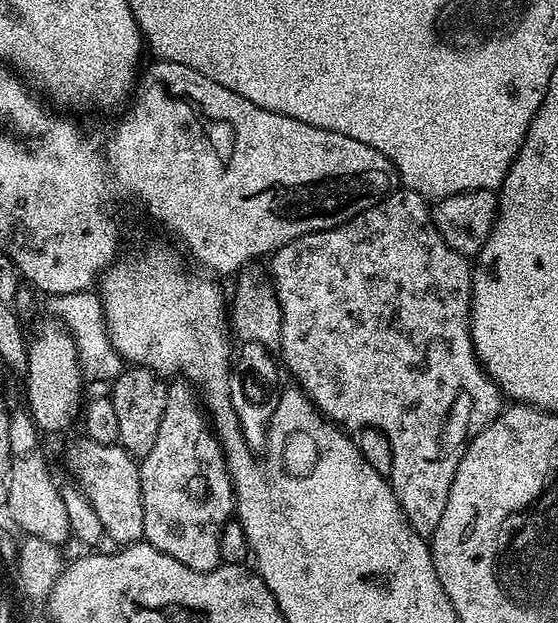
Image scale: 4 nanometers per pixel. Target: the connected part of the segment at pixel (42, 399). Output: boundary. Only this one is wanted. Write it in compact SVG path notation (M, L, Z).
M46 317L38 327L38 336L35 339L31 338L28 346L29 355L24 375L26 397L30 401L28 411L42 433L66 431L76 423L76 416L84 403L84 398L82 399L84 376L78 366L74 342L59 320Z

